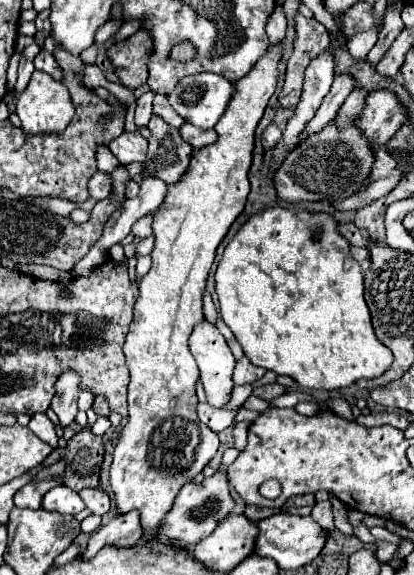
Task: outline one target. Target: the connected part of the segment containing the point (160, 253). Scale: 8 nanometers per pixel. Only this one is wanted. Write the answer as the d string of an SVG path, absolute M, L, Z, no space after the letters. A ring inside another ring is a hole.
M282 44L276 48L268 48L268 52L256 62L248 76L236 82L236 94L230 100L226 114L214 126L218 132L218 142L194 152L190 160L190 170L170 186L164 204L160 206L158 214L154 216L154 238L156 246L152 250L152 268L150 272L138 282L138 302L134 306L134 320L130 324L130 332L124 342L124 356L126 366L130 370L130 386L128 386L128 422L122 428L120 442L114 450L114 462L110 468L110 486L116 498L118 514L128 510L140 512L142 530L156 536L162 524L162 516L170 512L180 488L186 482L192 482L196 474L204 470L204 466L214 458L218 452L220 440L218 434L212 432L206 424L198 420L198 398L196 398L196 382L200 380L198 364L188 348L190 332L198 320L204 320L202 312L202 296L208 280L208 272L214 262L214 254L222 238L226 236L230 224L236 216L244 210L250 182L248 170L252 164L252 150L254 150L254 130L268 106L270 96L276 88L278 76L278 60L282 56Z

